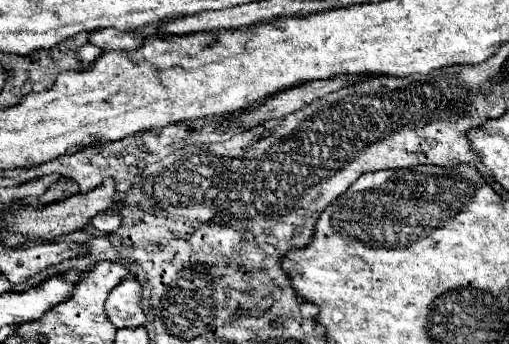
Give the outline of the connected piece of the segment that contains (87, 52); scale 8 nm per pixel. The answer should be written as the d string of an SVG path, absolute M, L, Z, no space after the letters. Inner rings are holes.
M86 43L84 47L80 47L80 59L86 63L86 65L90 65L96 57L100 57L100 53L104 53L104 49L96 49L96 45L92 45L92 43Z

